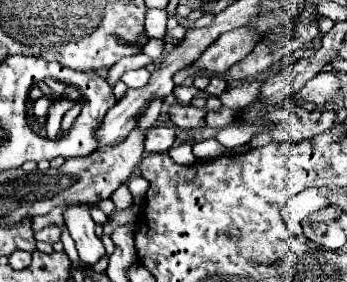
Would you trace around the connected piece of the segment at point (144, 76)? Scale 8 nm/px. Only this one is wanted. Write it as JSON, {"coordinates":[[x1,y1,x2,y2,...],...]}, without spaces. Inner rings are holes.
{"coordinates":[[146,68,130,70,122,75,122,81,129,88,140,88,146,85,150,79,150,72]]}

